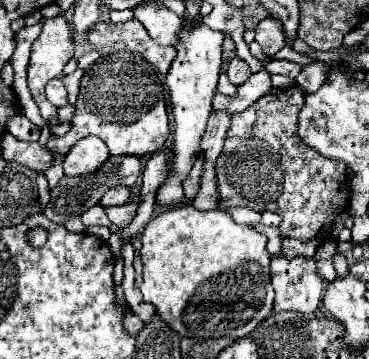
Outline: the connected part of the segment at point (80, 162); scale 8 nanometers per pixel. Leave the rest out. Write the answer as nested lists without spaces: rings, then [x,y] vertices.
[[[97,136],[81,138],[63,160],[65,176],[75,176],[75,178],[93,176],[101,168],[101,164],[107,162],[109,156],[111,154],[101,138]]]

